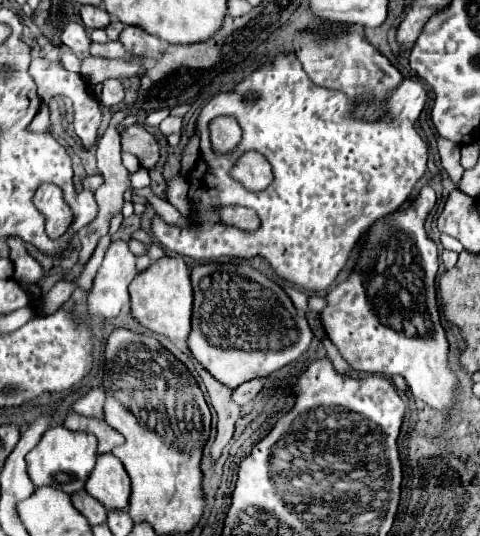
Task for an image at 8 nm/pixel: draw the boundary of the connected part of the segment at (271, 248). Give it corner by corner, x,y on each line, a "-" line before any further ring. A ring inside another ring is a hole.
280,52
274,56
272,62
264,64
246,80
242,80
232,92
216,94
202,108
196,122
202,134
200,160
188,176
188,226
172,226
166,224
160,216
154,216
152,234
164,250
176,252
180,256
190,256
196,262
212,262
212,258
216,260
222,256
242,260
260,256
270,264
270,268
280,280
286,280
308,292
322,292
332,286
340,270
346,266
358,240
370,230
370,224
390,212
400,210
400,206
410,198
416,182
428,170
428,144
416,130
416,122
424,110
424,104
424,86
416,80
404,78
402,84
388,94
382,116
378,116
376,120
358,118
354,112
360,108
360,104
356,104
340,91
326,90
312,84
296,54
-
246,92
258,94
258,102
254,106
242,102
242,96
-
214,116
234,116
242,128
242,140
238,148
234,152
228,152
226,156
210,148
208,122
214,120
-
246,150
258,150
272,164
274,182
264,192
246,192
242,184
234,182
228,174
234,160
-
224,206
252,208
260,218
260,228
254,232
238,232
236,228
230,228
220,220
220,208

